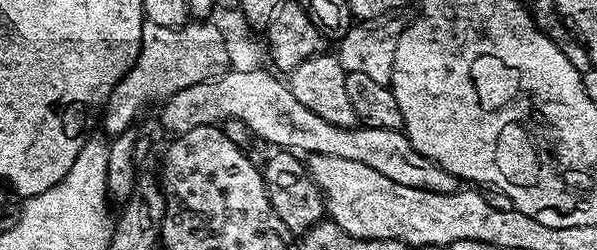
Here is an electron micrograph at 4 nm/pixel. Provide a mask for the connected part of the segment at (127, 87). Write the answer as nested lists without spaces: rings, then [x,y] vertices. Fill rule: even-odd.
[[[144,20],[138,57],[131,65],[130,71],[118,81],[113,91],[110,92],[101,114],[101,127],[103,125],[108,136],[119,135],[121,131],[132,128],[135,117],[145,105],[155,100],[156,102],[164,100],[184,87],[193,86],[194,83],[201,83],[205,79],[219,76],[229,65],[228,61],[219,61],[219,49],[228,49],[227,43],[211,21],[193,21],[175,29]]]

